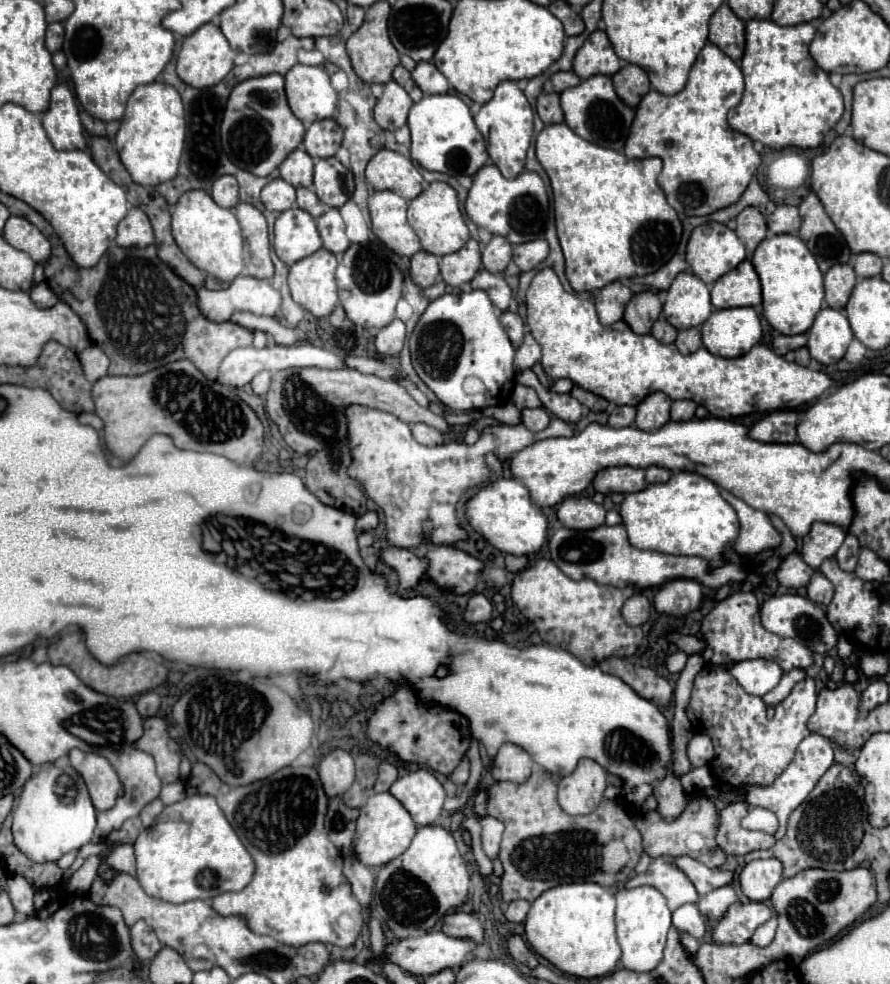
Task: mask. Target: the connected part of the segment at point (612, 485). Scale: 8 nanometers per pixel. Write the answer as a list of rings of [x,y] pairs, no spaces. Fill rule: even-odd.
[[[630,466],[604,468],[594,478],[594,488],[596,488],[596,492],[602,492],[602,494],[610,494],[610,492],[620,492],[620,494],[640,492],[640,490],[646,488],[644,470],[630,468]]]

